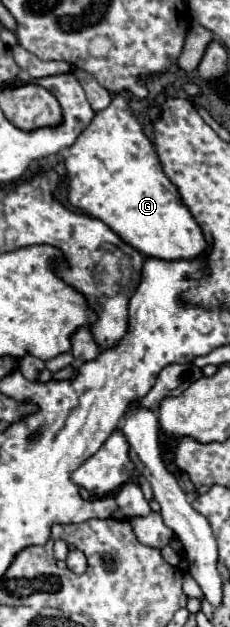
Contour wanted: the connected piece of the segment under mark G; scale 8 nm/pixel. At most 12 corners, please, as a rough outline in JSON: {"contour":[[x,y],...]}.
{"contour":[[127,101],[69,147],[69,203],[141,255],[205,251]]}

